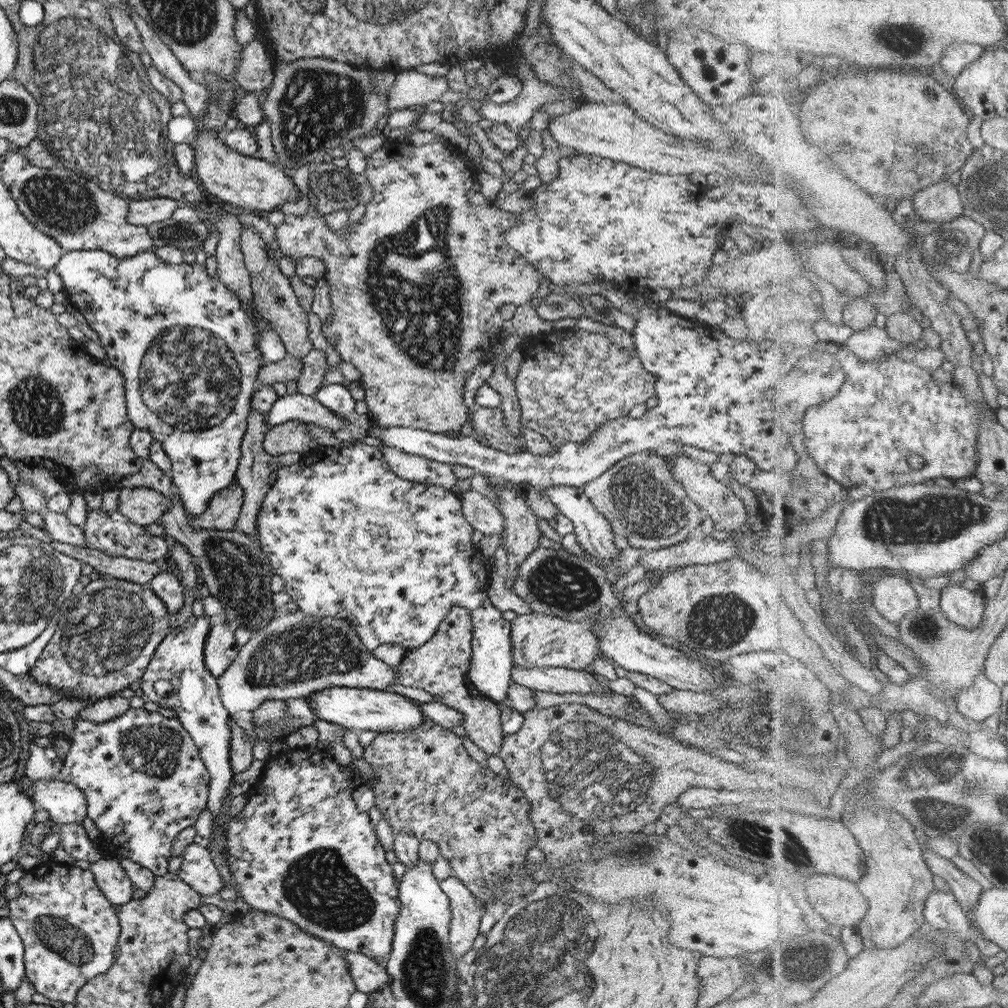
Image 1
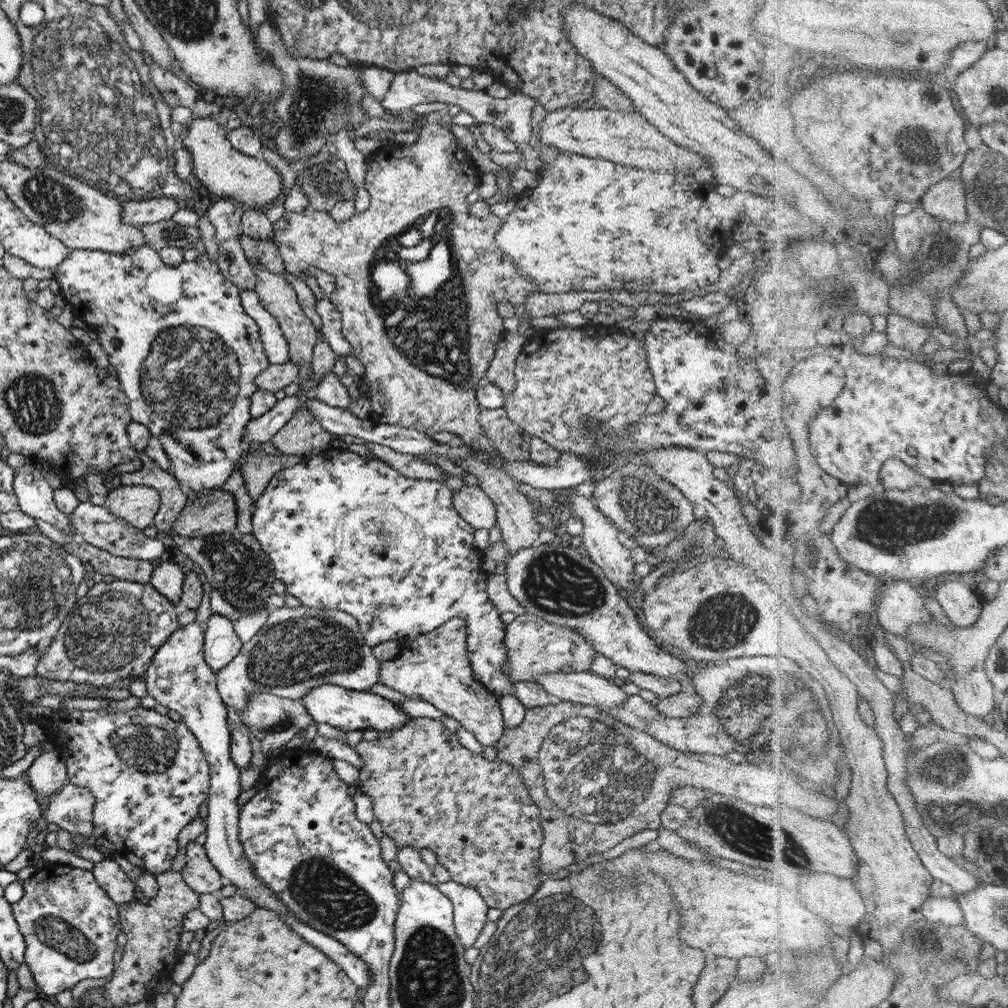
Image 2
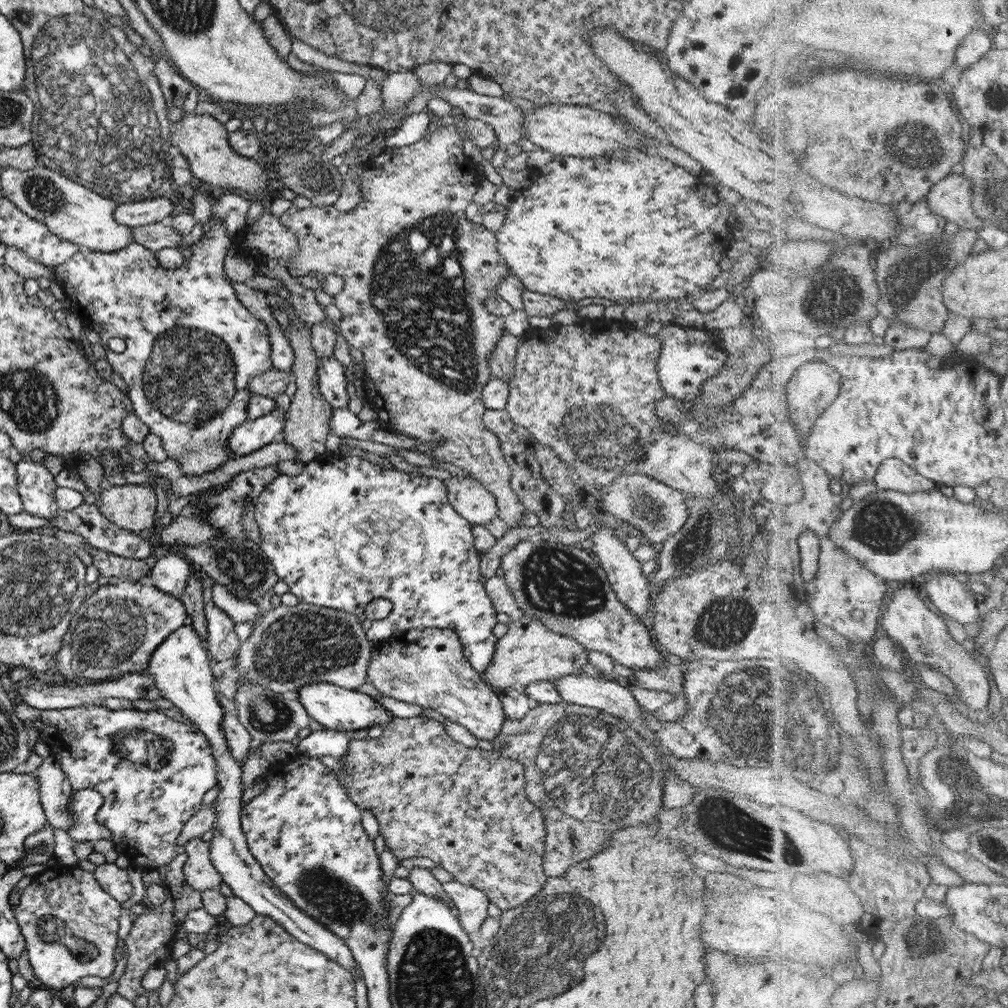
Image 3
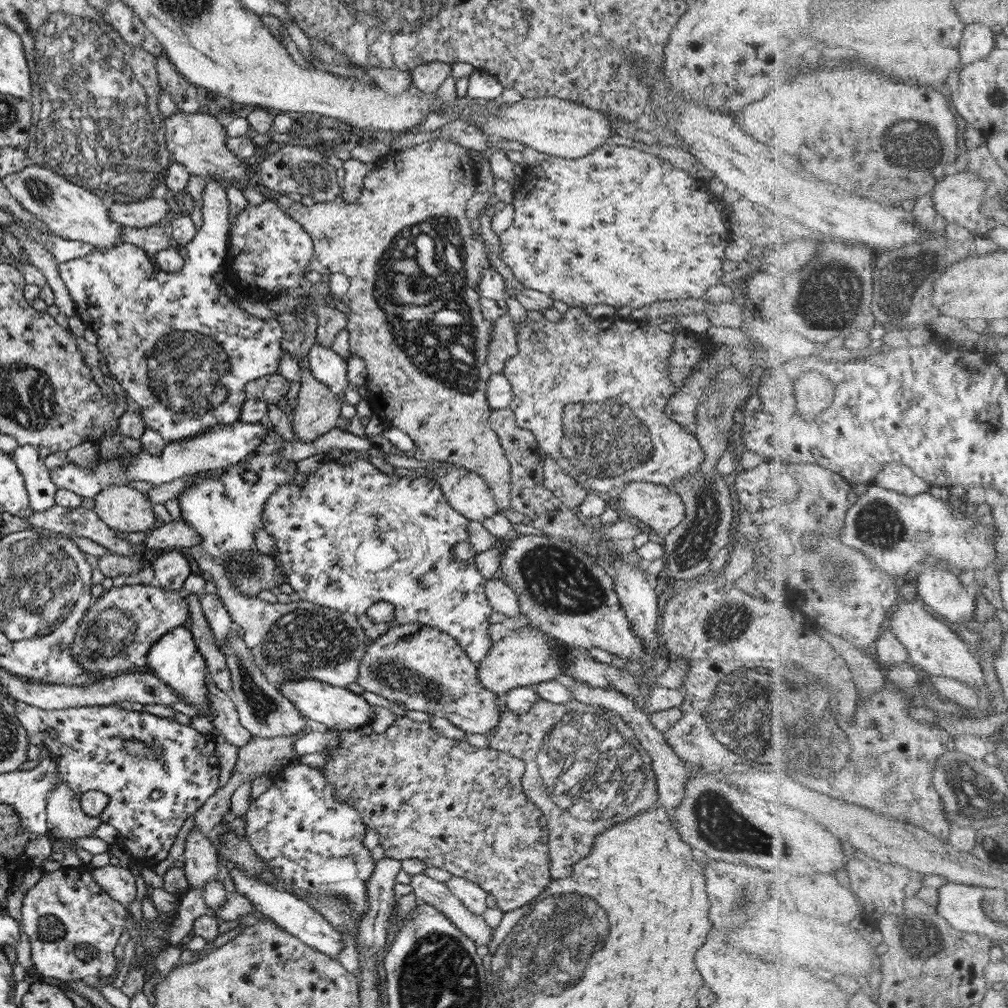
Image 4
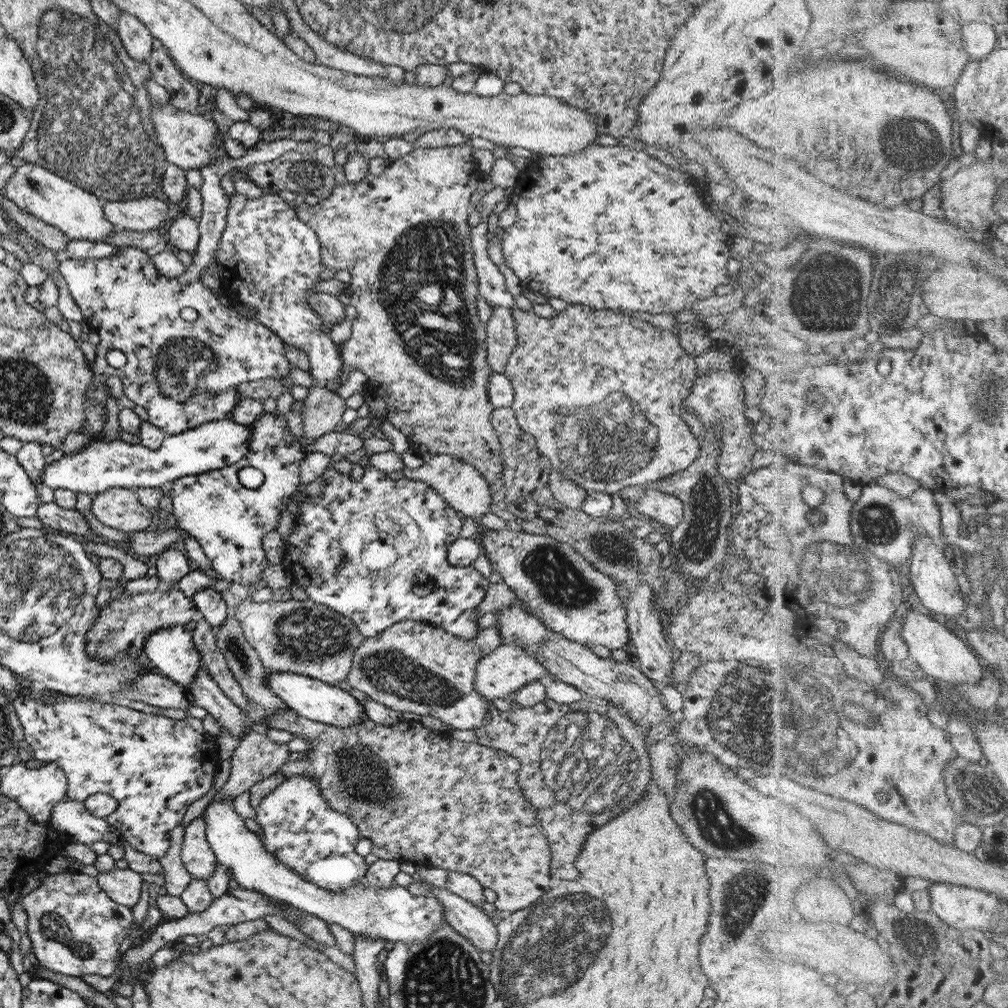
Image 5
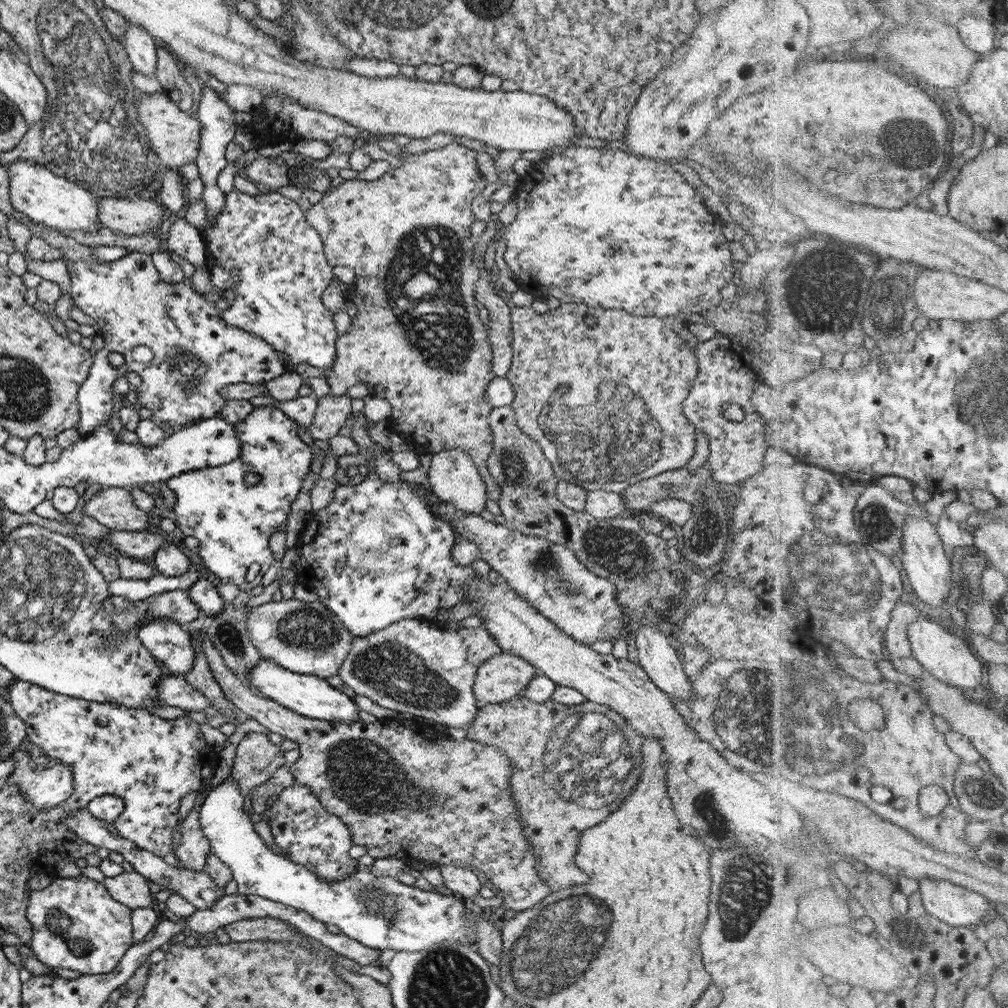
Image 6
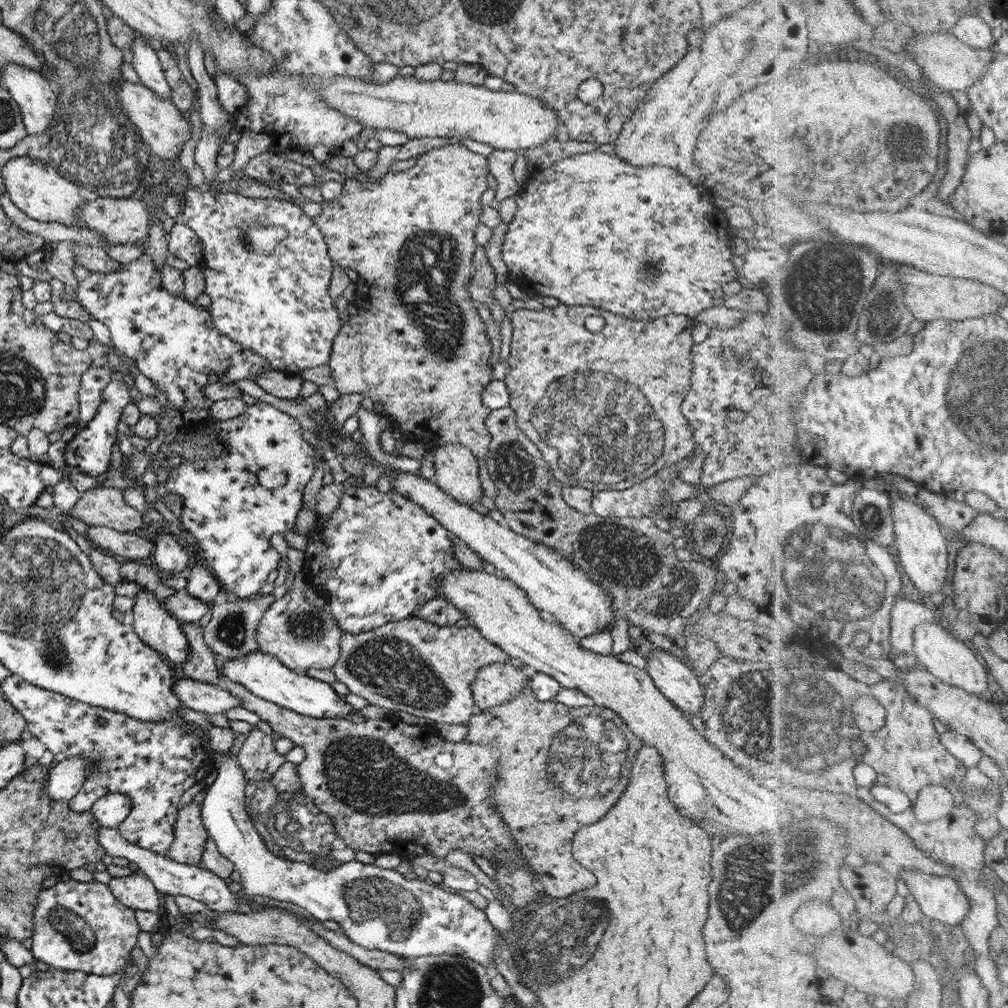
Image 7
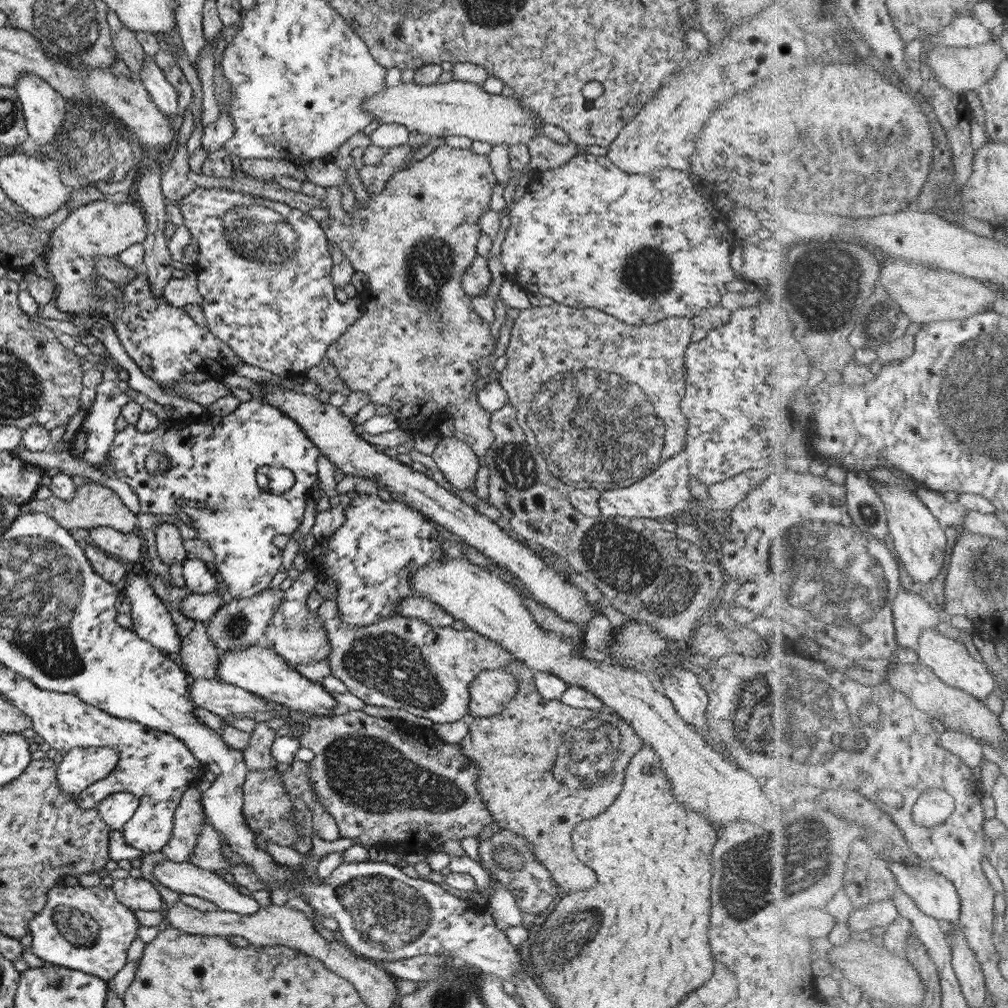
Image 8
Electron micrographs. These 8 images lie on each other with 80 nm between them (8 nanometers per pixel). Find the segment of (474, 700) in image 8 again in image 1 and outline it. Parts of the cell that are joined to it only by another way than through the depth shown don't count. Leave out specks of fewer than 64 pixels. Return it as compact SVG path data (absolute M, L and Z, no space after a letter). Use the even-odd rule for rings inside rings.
M529 613L526 615L517 615L510 622L510 635L509 640L512 646L512 666L519 668L563 668L570 670L586 670L593 662L593 659L600 654L598 647L598 640L594 635L596 628L594 628L593 621L596 614L586 615L586 618L576 620L565 620L558 616L547 616L546 614Z

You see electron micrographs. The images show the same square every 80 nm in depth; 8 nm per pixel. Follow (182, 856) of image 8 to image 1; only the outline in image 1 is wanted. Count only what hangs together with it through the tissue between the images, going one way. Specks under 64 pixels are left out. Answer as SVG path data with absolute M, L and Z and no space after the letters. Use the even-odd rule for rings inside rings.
M188 844L181 855L181 866L175 874L199 896L215 894L222 888L218 870L204 844Z

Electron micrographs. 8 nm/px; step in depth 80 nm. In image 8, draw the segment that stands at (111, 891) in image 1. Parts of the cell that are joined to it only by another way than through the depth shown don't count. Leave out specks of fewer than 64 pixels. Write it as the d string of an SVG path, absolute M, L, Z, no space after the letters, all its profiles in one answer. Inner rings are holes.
M125 877L115 879L110 887L115 898L131 911L157 911L161 906L161 898L151 882L140 878Z

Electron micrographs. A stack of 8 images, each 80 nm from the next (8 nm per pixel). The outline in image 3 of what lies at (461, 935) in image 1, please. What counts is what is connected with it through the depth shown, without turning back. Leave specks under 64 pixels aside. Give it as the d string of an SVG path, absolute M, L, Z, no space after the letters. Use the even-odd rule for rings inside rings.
M455 880L442 884L457 914L460 927L469 934L478 930L487 915L488 898L484 892Z

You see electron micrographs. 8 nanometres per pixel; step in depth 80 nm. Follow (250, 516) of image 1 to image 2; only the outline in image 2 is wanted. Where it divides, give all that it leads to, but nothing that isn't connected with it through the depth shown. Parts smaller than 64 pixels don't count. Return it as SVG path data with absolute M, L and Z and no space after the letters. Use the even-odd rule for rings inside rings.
M250 444L243 449L244 464L240 466L240 473L244 480L244 488L252 499L251 510L256 498L265 490L267 483L274 474L282 469L293 467L303 460L293 454L279 454L276 456L262 456L258 452L261 444Z

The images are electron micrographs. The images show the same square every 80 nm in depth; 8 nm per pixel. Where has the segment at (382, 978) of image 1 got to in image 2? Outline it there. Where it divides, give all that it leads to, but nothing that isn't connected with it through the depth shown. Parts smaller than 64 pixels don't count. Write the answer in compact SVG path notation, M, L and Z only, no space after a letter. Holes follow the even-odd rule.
M194 621L174 629L161 646L153 654L153 658L143 680L146 694L161 706L175 710L181 716L181 722L197 739L199 748L209 767L209 788L207 796L206 839L202 844L209 862L216 868L225 883L236 886L237 893L250 900L256 908L264 908L276 912L284 923L296 932L303 940L317 947L329 960L332 960L354 984L355 988L365 990L370 981L370 972L359 956L349 952L338 940L324 935L302 923L290 915L285 905L274 897L272 890L266 887L257 875L254 875L250 862L243 854L238 841L237 797L241 791L239 786L240 769L235 766L229 754L229 731L226 723L226 707L216 689L216 678L203 660L204 634L201 626Z

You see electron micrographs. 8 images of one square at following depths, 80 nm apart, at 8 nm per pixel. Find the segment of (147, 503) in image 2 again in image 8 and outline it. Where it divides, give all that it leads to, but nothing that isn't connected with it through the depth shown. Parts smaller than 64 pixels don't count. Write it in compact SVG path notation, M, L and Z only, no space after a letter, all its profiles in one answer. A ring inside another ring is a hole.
M95 483L74 486L73 496L69 500L61 500L51 494L43 500L36 499L33 496L27 502L20 504L19 509L23 514L30 512L48 514L55 521L55 524L68 532L78 528L93 529L107 526L117 530L117 532L132 533L138 527L135 513L131 512L112 490Z

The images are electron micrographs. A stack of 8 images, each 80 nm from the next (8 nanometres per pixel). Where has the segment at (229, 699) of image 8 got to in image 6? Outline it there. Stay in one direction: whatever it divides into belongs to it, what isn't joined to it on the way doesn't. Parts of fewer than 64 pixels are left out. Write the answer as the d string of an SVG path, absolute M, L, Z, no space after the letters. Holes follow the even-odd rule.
M161 676L157 681L156 691L158 704L163 706L175 706L185 711L201 711L210 706L208 698L181 677Z

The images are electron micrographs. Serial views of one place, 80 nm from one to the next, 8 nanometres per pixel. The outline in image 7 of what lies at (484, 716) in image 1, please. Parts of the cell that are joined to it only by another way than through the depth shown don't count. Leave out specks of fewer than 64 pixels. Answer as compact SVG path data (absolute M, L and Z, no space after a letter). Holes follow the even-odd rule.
M411 616L382 624L370 631L349 634L340 632L340 651L331 671L335 679L345 684L349 693L364 698L368 704L425 718L434 723L465 724L479 710L474 706L470 684L477 670L493 662L513 661L498 646L491 644L472 625L466 627L435 626L419 617Z

